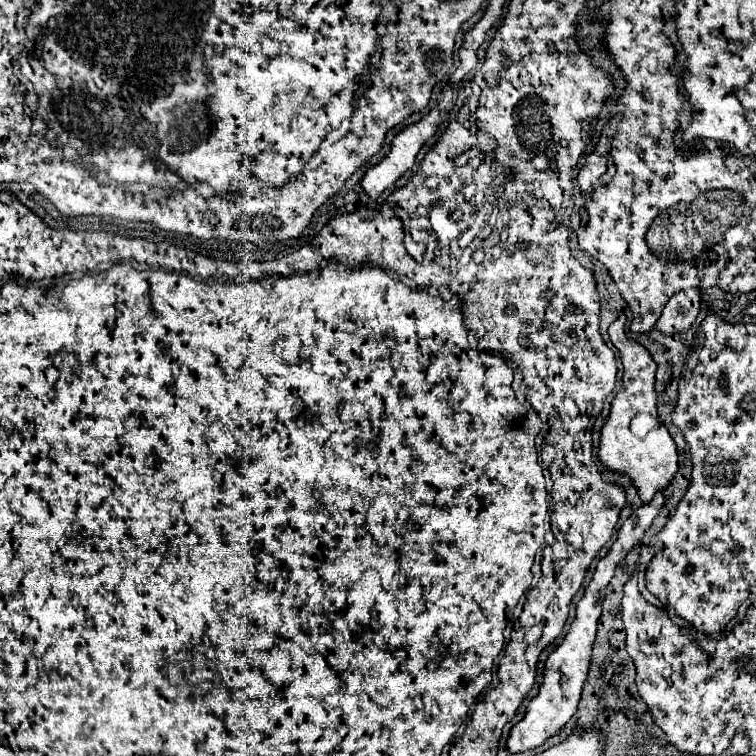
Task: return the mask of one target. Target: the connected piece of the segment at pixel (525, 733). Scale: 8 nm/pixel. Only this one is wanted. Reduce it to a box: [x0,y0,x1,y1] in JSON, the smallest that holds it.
[506,493,664,755]

